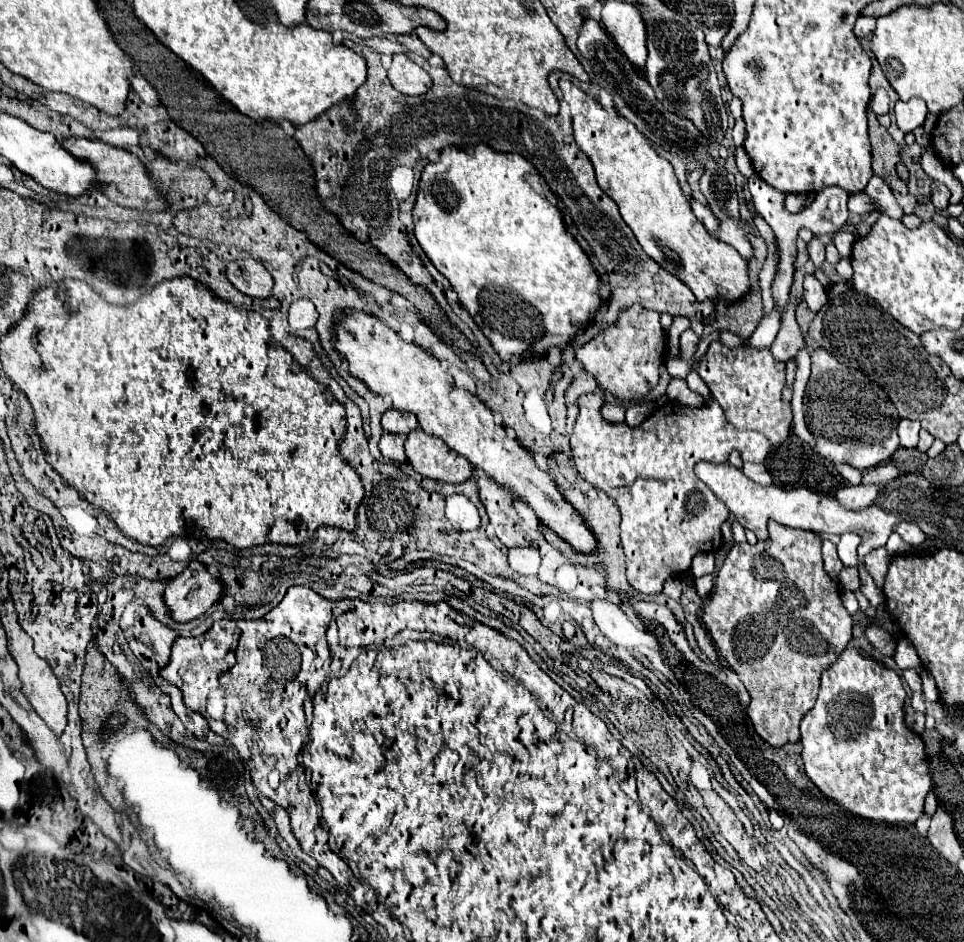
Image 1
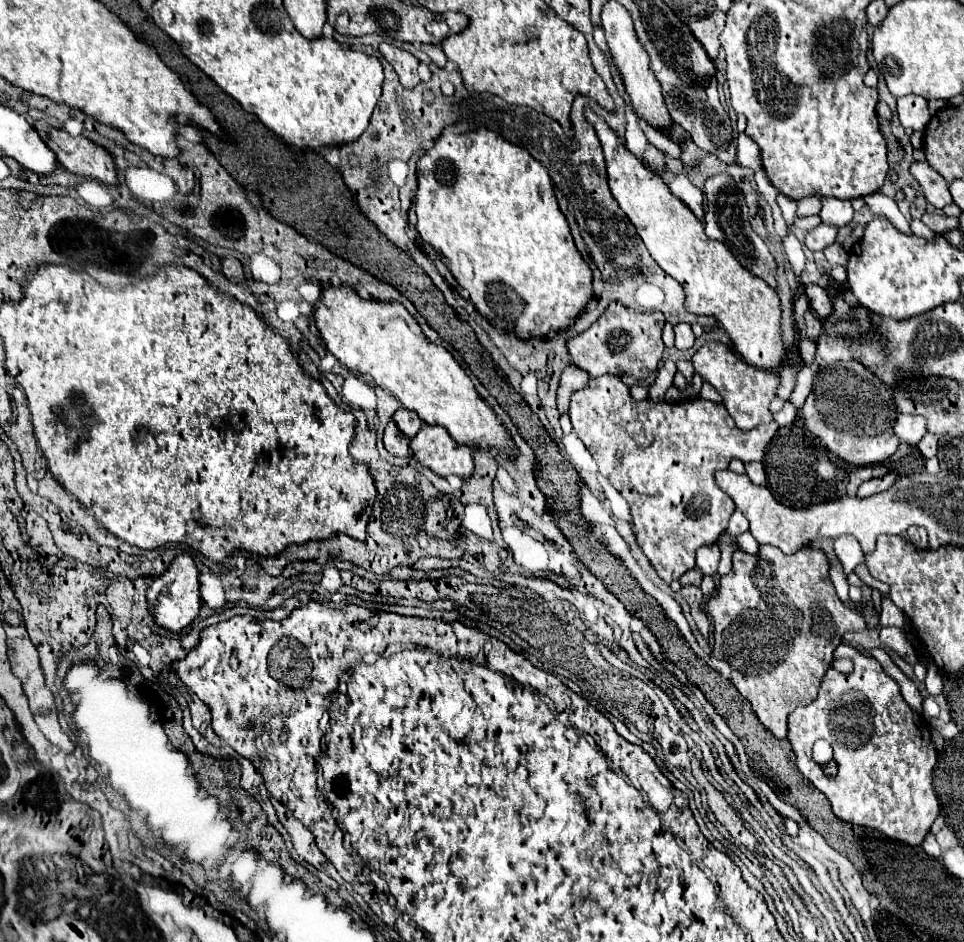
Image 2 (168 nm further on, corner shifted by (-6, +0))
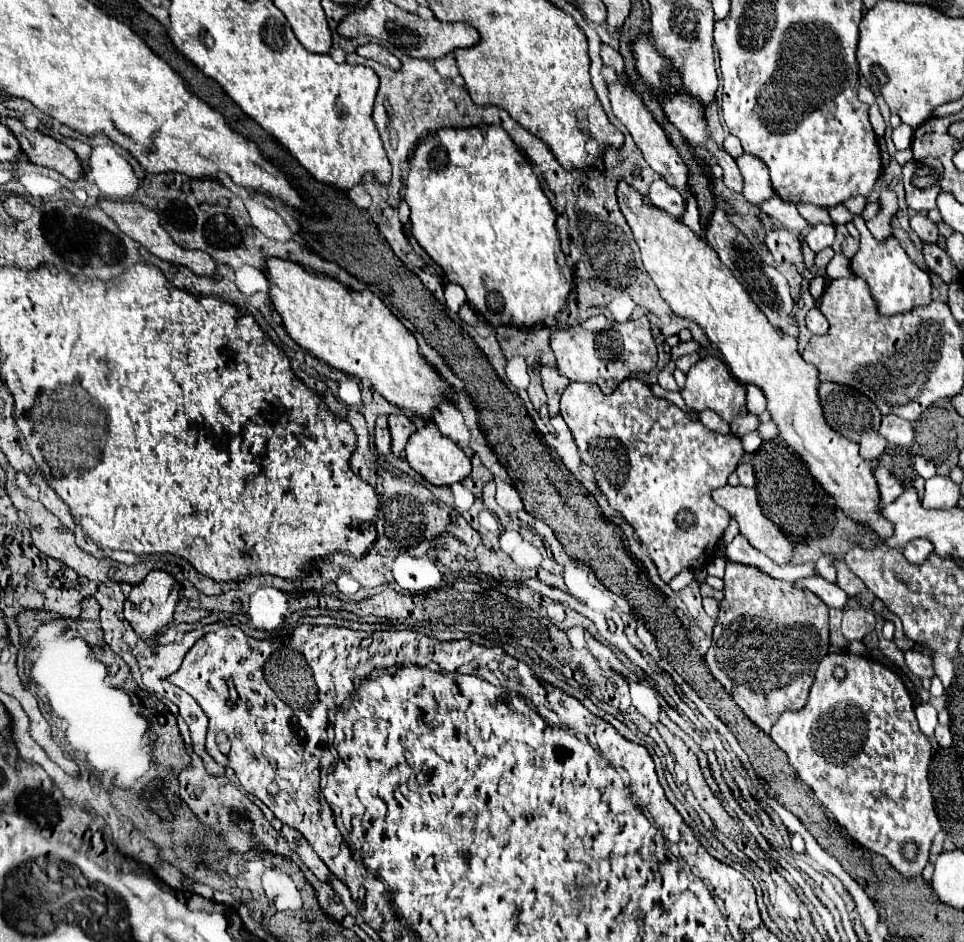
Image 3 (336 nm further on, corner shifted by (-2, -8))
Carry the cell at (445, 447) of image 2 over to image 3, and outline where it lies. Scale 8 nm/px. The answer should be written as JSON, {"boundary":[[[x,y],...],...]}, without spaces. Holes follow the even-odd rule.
{"boundary":[[[434,423],[420,425],[414,431],[414,435],[408,439],[408,443],[406,443],[406,461],[416,473],[420,473],[432,485],[460,483],[470,475],[470,459],[464,455],[464,451],[450,437],[442,435],[440,429]]]}

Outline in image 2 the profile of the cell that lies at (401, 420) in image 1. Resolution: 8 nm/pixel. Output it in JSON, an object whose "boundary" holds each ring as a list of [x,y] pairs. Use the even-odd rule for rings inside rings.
{"boundary":[[[398,409],[398,411],[394,413],[394,417],[392,417],[392,419],[396,421],[398,429],[400,429],[406,437],[410,437],[410,439],[412,439],[412,437],[418,433],[418,429],[422,427],[420,417],[418,417],[416,413],[408,411],[408,409]]]}

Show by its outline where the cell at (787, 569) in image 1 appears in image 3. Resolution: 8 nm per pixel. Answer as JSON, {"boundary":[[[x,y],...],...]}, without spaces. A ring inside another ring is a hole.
{"boundary":[[[728,563],[724,575],[724,599],[720,601],[720,617],[712,633],[706,665],[724,685],[726,693],[734,697],[746,717],[764,733],[770,733],[772,725],[784,711],[796,711],[808,703],[814,673],[828,653],[828,637],[828,605],[818,595],[808,589],[798,589],[794,583],[774,579],[756,567]]]}

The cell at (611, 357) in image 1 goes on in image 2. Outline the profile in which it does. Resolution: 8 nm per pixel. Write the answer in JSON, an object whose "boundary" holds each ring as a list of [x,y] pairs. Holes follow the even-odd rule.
{"boundary":[[[612,301],[608,309],[594,321],[586,331],[570,337],[566,341],[572,365],[586,371],[590,377],[598,377],[604,373],[610,375],[634,375],[636,379],[646,379],[656,371],[658,361],[664,351],[662,343],[662,313],[636,313],[622,303]]]}

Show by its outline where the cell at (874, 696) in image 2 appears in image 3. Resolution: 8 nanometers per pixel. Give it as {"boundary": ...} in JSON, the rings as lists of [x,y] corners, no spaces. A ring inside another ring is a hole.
{"boundary":[[[830,653],[822,659],[822,663],[818,665],[818,671],[816,671],[816,677],[814,677],[814,683],[812,683],[812,689],[810,689],[810,699],[806,703],[804,709],[800,711],[788,711],[784,715],[780,715],[780,719],[776,721],[776,725],[772,727],[770,731],[770,737],[774,739],[774,743],[788,755],[788,761],[790,765],[796,769],[798,777],[814,791],[816,799],[836,817],[836,821],[842,825],[842,829],[846,829],[846,833],[858,841],[860,845],[864,845],[866,849],[878,853],[878,855],[884,855],[902,875],[906,877],[914,877],[914,875],[920,875],[922,869],[926,867],[928,863],[928,851],[930,851],[930,843],[934,839],[934,835],[940,831],[940,819],[936,815],[936,809],[934,809],[934,797],[932,797],[932,787],[930,787],[930,781],[928,781],[928,767],[930,767],[930,761],[932,761],[932,751],[930,751],[930,741],[928,737],[918,729],[918,721],[916,721],[916,715],[914,715],[914,707],[912,707],[912,699],[906,691],[906,685],[904,681],[900,679],[900,675],[896,675],[894,671],[890,671],[888,667],[876,663],[876,661],[870,661],[870,659],[864,659],[860,655],[852,655],[852,653]],[[836,665],[842,665],[846,669],[846,679],[844,681],[836,681],[834,675],[832,675],[832,669]],[[912,841],[918,851],[916,851],[916,857],[914,859],[906,859],[902,855],[902,847],[904,843]]]}

